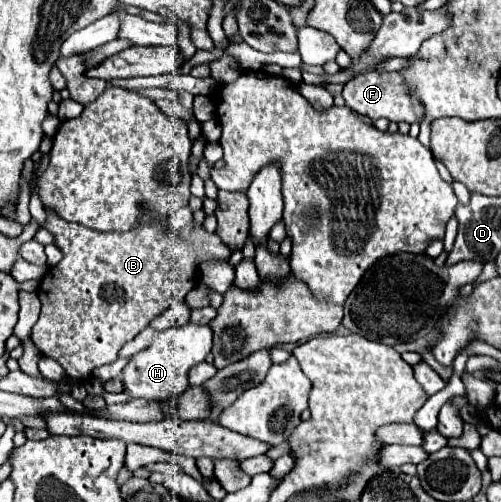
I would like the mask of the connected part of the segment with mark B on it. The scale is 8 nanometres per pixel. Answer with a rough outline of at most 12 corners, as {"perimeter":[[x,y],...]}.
{"perimeter":[[48,212],[64,258],[30,338],[66,378],[116,362],[198,282],[216,232],[96,232]]}

